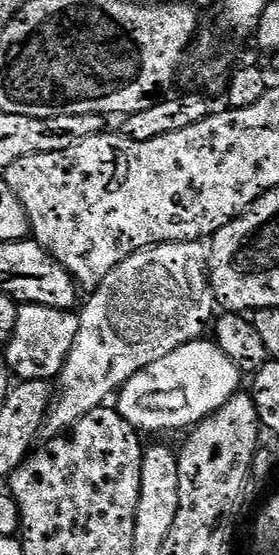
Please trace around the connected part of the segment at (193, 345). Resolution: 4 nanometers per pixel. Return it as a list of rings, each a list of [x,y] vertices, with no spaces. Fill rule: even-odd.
[[[216,340],[180,343],[169,355],[133,375],[117,393],[115,408],[138,432],[188,430],[227,403],[242,388],[243,370],[217,346]]]

